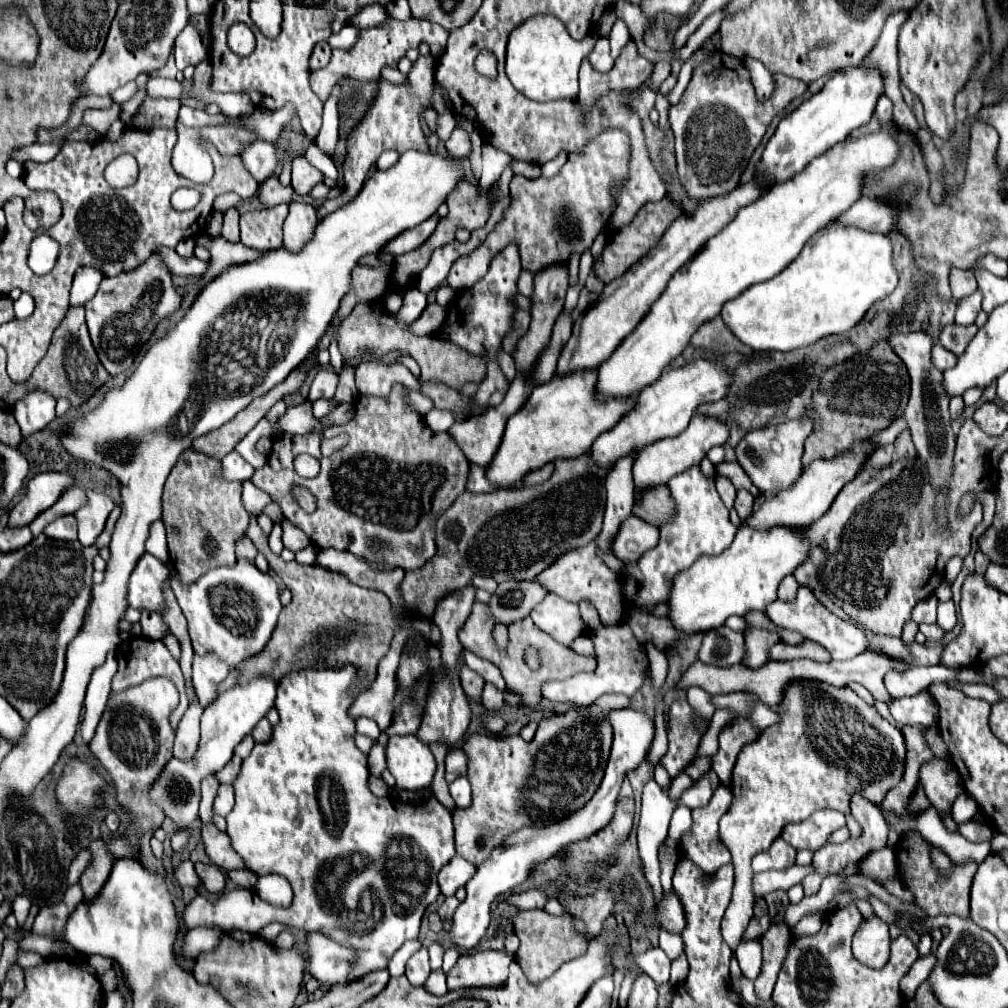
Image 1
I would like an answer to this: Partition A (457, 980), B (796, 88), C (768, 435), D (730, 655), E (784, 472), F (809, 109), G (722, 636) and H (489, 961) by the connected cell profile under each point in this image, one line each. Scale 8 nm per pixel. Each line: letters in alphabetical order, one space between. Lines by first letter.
A H
B
C E
D G
F

